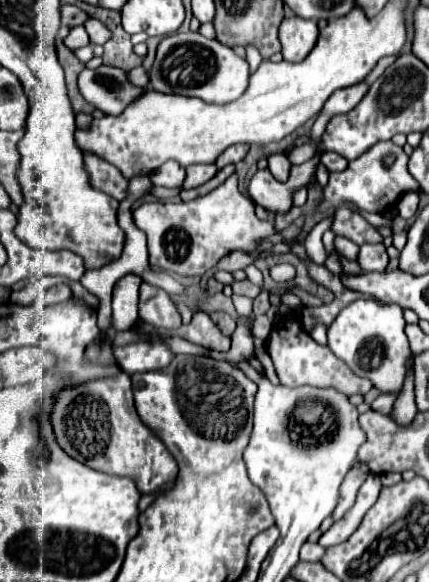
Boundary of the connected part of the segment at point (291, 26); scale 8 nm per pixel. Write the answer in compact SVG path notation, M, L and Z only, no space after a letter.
M285 17L279 27L279 39L283 45L283 59L285 61L301 61L309 51L315 47L319 35L319 27L315 19L303 19L303 17Z

